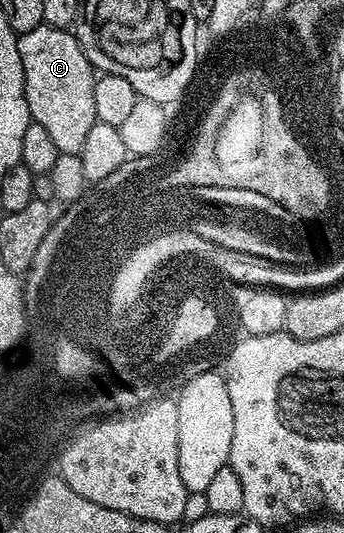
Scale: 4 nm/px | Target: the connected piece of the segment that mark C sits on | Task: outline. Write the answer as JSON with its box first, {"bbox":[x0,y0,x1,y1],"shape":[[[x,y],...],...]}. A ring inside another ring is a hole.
{"bbox":[18,24,97,153],"shape":[[[41,24],[33,31],[18,34],[21,51],[21,67],[25,75],[25,99],[29,103],[32,121],[45,127],[49,139],[53,139],[53,147],[61,153],[79,153],[85,147],[85,139],[89,130],[96,123],[93,111],[93,87],[97,76],[96,70],[89,63],[85,51],[79,45],[74,32],[58,29],[52,25]]]}

